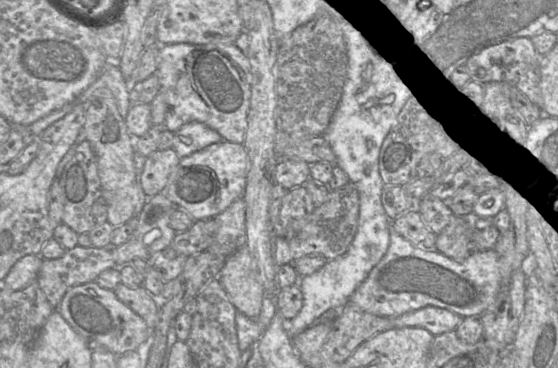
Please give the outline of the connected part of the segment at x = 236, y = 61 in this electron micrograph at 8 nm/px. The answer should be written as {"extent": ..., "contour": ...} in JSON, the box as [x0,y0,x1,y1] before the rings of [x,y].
{"extent":[155,44,251,144],"contour":[[[236,44],[160,45],[158,67],[155,71],[160,90],[167,104],[164,128],[176,132],[184,124],[196,121],[217,131],[223,140],[243,144],[247,131],[247,117],[251,99],[251,66],[247,55]]]}

